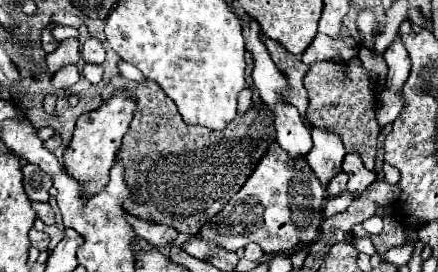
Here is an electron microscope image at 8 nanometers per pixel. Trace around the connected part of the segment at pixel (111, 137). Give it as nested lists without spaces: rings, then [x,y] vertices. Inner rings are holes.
[[[119,91],[99,109],[79,117],[77,127],[73,131],[73,139],[63,153],[63,167],[67,167],[67,173],[71,173],[71,177],[75,177],[75,181],[83,185],[83,197],[91,197],[107,185],[109,171],[115,165],[115,153],[119,151],[121,139],[129,129],[133,109],[135,101],[129,97],[129,93]]]

